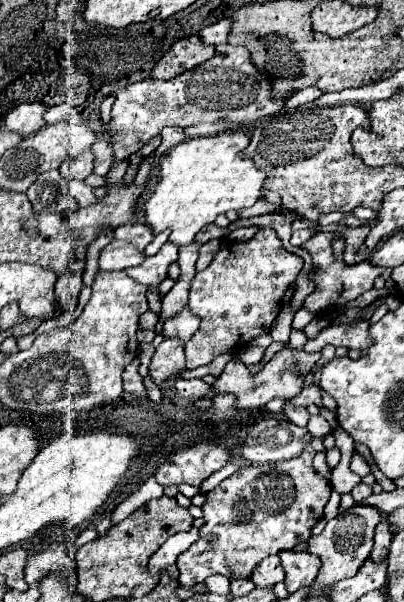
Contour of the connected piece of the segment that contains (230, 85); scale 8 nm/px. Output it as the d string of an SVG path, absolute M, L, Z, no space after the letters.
M222 44L216 46L216 56L200 66L196 66L194 70L184 72L184 76L176 76L170 82L160 82L160 80L142 80L136 84L130 84L128 88L120 90L114 106L112 106L112 122L110 122L110 132L114 134L112 138L112 148L114 148L114 156L116 160L124 160L130 154L138 152L148 140L152 140L154 136L158 136L162 132L164 126L196 126L202 122L214 124L220 120L232 120L232 122L254 122L258 118L270 116L270 114L278 114L282 110L286 98L282 100L272 100L270 98L270 82L264 74L260 74L252 64L250 64L250 52L242 46L230 46L230 44Z

